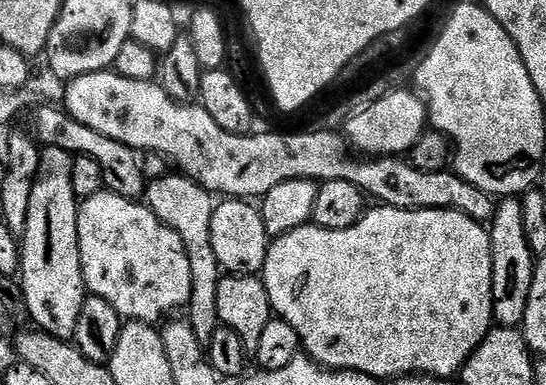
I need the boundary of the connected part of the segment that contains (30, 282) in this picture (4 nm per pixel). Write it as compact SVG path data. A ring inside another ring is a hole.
M44 147L36 184L30 193L30 213L20 245L18 280L24 290L24 307L35 326L47 335L75 340L82 305L90 292L84 283L82 257L78 249L78 200L70 177L74 177L73 155L57 147Z

